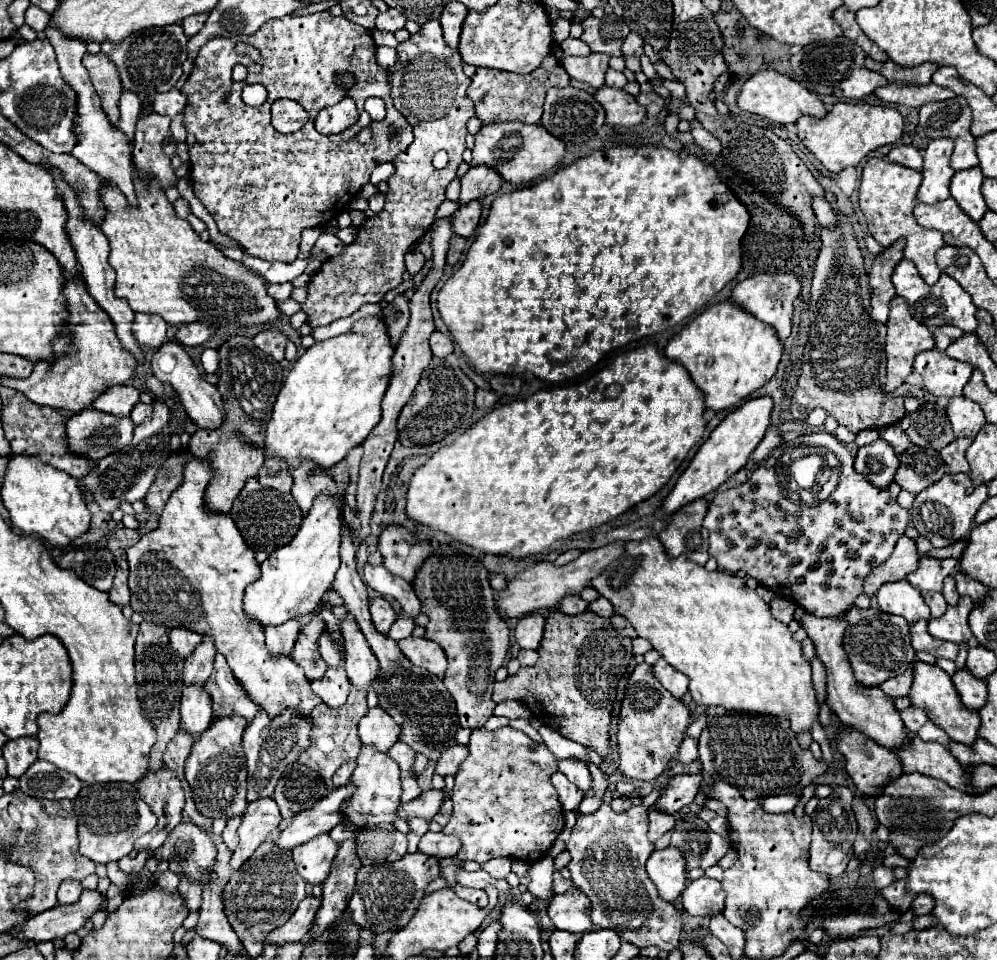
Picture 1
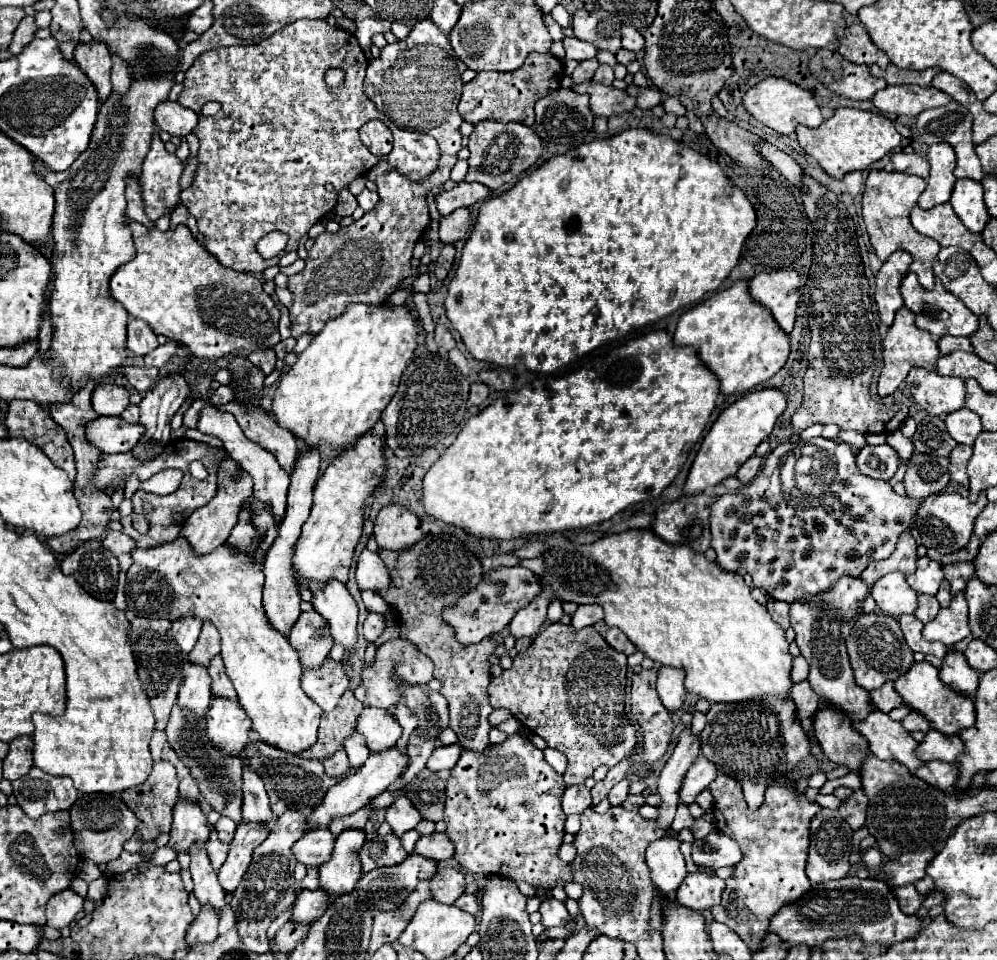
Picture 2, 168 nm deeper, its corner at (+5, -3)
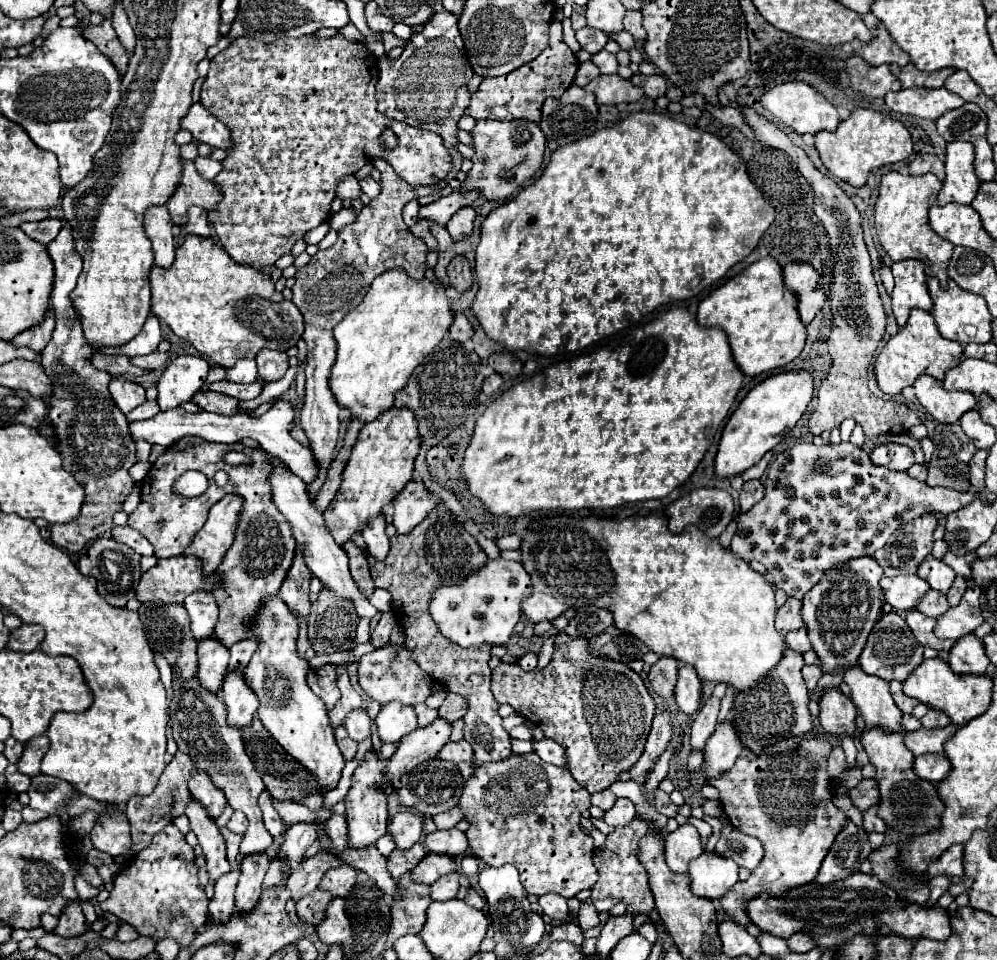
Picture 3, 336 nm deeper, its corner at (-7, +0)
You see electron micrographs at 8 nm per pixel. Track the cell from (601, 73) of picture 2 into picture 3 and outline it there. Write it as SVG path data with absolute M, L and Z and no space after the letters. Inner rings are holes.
M601 50L593 56L593 62L597 64L597 68L601 70L601 74L617 74L619 70L619 62L615 58L615 54L609 54L607 50Z

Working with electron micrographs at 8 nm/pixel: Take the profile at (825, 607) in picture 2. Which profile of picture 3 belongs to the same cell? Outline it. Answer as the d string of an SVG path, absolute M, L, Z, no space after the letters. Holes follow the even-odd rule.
M861 556L823 574L823 578L805 594L801 616L823 672L841 672L843 668L839 662L847 662L847 668L857 664L871 628L881 618L881 606L885 604L879 584L881 578L883 570L877 560L871 556Z

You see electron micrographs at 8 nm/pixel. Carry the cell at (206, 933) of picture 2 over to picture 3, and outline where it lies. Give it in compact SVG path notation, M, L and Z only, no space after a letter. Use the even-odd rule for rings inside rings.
M231 870L223 878L219 878L219 882L215 882L215 896L209 902L209 916L215 924L223 924L233 916L233 908L235 908L233 892L237 878L239 878L239 870Z

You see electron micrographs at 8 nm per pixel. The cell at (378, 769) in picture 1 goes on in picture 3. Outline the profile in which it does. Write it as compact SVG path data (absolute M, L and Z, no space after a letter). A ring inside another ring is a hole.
M363 710L351 712L351 714L345 718L345 730L349 732L349 736L351 736L355 742L363 742L363 740L369 738L369 734L371 734L369 716L367 716Z

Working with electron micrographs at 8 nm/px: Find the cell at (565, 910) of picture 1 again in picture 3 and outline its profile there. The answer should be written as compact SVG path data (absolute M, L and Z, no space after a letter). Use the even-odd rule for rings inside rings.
M545 894L539 898L539 904L543 908L543 912L555 922L565 922L569 916L569 908L567 908L567 900L559 894Z

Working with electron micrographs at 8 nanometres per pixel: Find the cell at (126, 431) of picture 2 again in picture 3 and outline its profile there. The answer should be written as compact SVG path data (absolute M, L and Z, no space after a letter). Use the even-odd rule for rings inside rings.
M275 402L273 408L259 416L259 418L249 418L245 414L235 414L235 416L221 416L221 414L213 414L213 412L197 412L197 414L189 414L183 408L175 408L175 410L167 410L161 414L155 414L149 420L141 420L141 422L129 422L129 430L131 430L131 438L137 440L147 440L149 444L161 444L161 446L171 446L173 442L177 442L183 436L201 436L203 440L209 442L225 442L225 444L233 444L239 442L241 438L253 438L259 442L259 446L263 450L267 450L269 454L281 458L287 468L297 474L303 482L313 482L317 476L317 464L315 458L311 456L311 450L301 446L297 440L293 440L289 436L289 426L293 422L293 408L289 402Z

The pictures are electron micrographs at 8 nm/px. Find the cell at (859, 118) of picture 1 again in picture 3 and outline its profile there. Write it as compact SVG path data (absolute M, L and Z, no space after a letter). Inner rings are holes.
M857 108L839 124L835 132L817 132L815 148L819 150L819 156L831 174L849 182L851 186L863 186L867 182L867 174L873 168L905 160L913 152L913 142L903 122L893 120L891 116L877 110Z

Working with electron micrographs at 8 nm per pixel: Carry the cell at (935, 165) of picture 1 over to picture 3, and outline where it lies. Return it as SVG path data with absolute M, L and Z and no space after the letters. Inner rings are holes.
M951 142L945 154L945 180L937 196L937 206L949 202L969 204L979 188L979 178L973 172L973 146L971 142Z

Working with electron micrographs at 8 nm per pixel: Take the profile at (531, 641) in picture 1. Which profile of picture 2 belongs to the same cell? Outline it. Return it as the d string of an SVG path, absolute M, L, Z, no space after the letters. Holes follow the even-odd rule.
M629 529L629 531L623 531L623 533L615 533L615 535L603 535L601 539L593 541L593 543L575 543L573 535L565 535L565 533L567 531L545 537L545 543L549 545L549 549L541 555L541 559L545 563L545 571L539 575L541 593L513 617L513 621L509 625L509 631L511 631L511 635L515 639L517 637L535 637L539 633L539 627L545 623L545 617L547 617L547 607L549 607L549 603L553 599L561 599L561 601L575 603L575 605L601 605L603 611L605 611L605 623L611 625L611 627L619 627L631 639L631 643L637 645L637 649L641 653L645 653L649 659L653 659L653 661L657 661L661 665L683 667L685 675L687 675L685 677L685 681L687 681L685 687L687 687L687 691L691 691L695 695L711 699L713 703L715 701L719 701L719 703L735 703L735 701L745 701L745 699L753 699L753 697L761 697L761 695L779 695L779 697L789 695L791 685L793 685L791 683L791 661L793 661L793 657L789 655L789 643L785 641L785 631L771 619L771 615L765 609L765 605L757 603L751 597L751 589L749 589L749 585L745 585L741 575L721 569L715 561L707 561L705 555L697 555L689 545L665 543L651 529Z

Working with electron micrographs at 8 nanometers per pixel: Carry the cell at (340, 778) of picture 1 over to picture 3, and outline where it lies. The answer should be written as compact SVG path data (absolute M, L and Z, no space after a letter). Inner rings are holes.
M343 728L335 730L335 738L337 738L337 744L339 744L345 760L353 760L353 756L357 754L357 742L351 740L349 734L347 734Z

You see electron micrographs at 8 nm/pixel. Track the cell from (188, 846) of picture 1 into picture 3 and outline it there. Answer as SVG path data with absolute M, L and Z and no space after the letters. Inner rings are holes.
M197 770L189 782L189 792L193 800L199 800L199 804L203 804L203 808L209 812L211 820L215 820L227 806L225 796L219 792L217 786L213 786L213 782L209 780L209 776L201 770Z

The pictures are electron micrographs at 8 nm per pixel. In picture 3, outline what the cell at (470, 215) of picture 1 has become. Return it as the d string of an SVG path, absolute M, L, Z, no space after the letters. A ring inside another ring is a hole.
M461 208L447 222L447 230L449 230L449 234L451 234L451 238L455 242L457 240L465 240L473 230L473 222L475 222L475 210L473 208Z

